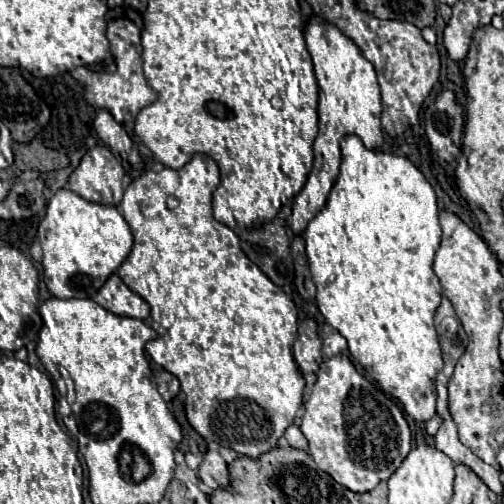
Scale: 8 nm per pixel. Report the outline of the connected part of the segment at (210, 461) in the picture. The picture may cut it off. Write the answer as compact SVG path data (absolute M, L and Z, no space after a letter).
M209 450L203 456L203 462L199 466L199 478L203 480L203 484L207 484L209 488L223 488L229 484L229 472L227 472L227 464L221 458L221 454L217 450Z

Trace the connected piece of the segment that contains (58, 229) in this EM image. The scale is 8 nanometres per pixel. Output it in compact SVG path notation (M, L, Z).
M67 188L57 190L47 202L47 214L37 228L37 236L43 248L45 284L49 292L57 298L95 298L97 290L121 266L121 262L127 258L129 250L133 248L133 234L129 230L129 224L115 206L89 202Z

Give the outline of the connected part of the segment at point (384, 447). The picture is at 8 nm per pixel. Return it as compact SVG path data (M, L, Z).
M343 354L319 366L317 382L305 402L301 432L309 440L309 454L317 468L351 492L373 490L401 466L411 450L411 430L401 408L367 382Z

